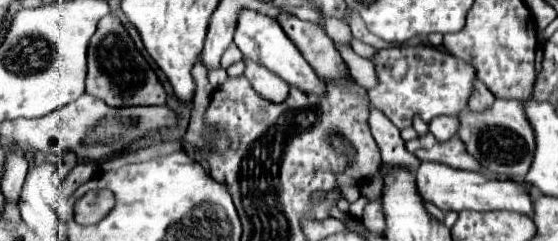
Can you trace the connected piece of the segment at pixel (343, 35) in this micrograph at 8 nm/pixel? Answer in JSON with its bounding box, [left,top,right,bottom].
[324,19,352,45]

